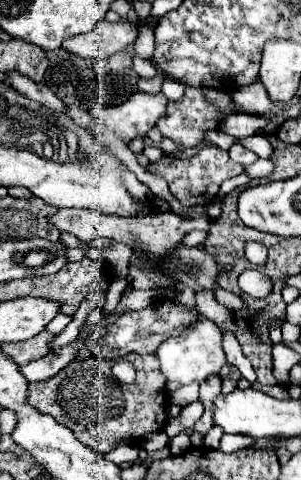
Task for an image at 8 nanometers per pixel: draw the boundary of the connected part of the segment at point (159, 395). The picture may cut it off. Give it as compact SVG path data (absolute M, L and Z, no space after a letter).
M137 353L129 359L135 369L137 369L137 379L131 385L119 383L113 375L111 375L111 363L107 361L97 361L95 357L87 357L81 361L71 361L67 367L63 367L55 377L51 377L49 381L41 381L41 383L31 383L29 385L29 403L39 409L41 413L49 413L55 421L59 421L61 425L69 427L73 431L73 435L77 437L77 441L81 441L83 445L97 449L97 453L109 453L117 443L135 443L135 441L143 441L145 435L151 435L155 431L161 431L167 423L167 399L165 399L165 379L159 373L159 361L155 355L145 355L145 357L137 357Z

